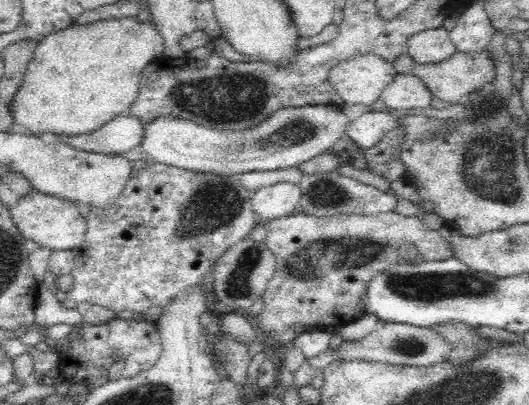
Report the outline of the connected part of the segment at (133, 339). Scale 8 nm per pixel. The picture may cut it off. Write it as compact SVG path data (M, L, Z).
M118 317L100 325L89 325L85 322L74 325L68 339L71 342L69 349L64 353L59 352L59 374L68 378L70 384L80 383L85 388L90 388L90 384L98 377L105 377L107 380L133 377L149 369L162 350L161 338L154 322Z

